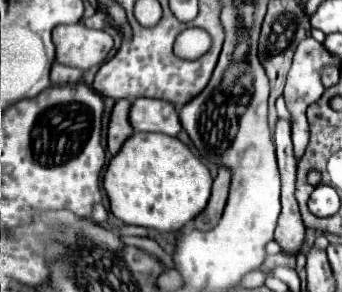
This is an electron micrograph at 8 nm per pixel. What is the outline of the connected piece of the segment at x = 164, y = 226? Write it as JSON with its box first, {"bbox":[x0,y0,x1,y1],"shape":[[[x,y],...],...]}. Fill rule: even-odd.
{"bbox":[104,133,212,231],"shape":[[[134,133],[118,155],[112,157],[106,173],[104,173],[104,189],[110,199],[112,213],[124,221],[126,225],[140,225],[156,231],[180,231],[188,221],[204,211],[210,199],[212,175],[208,167],[176,137],[166,137],[162,133]]]}

